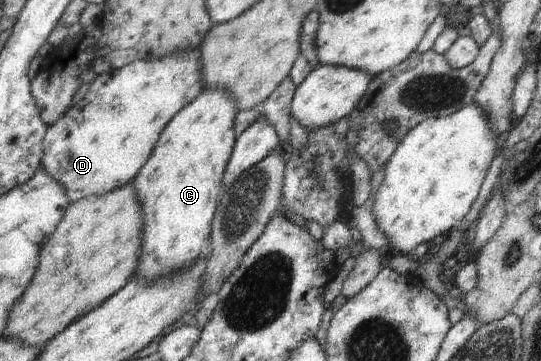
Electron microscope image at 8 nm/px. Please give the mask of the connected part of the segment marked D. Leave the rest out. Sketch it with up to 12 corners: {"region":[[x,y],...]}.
{"region":[[198,49],[97,75],[47,127],[70,205],[132,184],[204,89]]}

